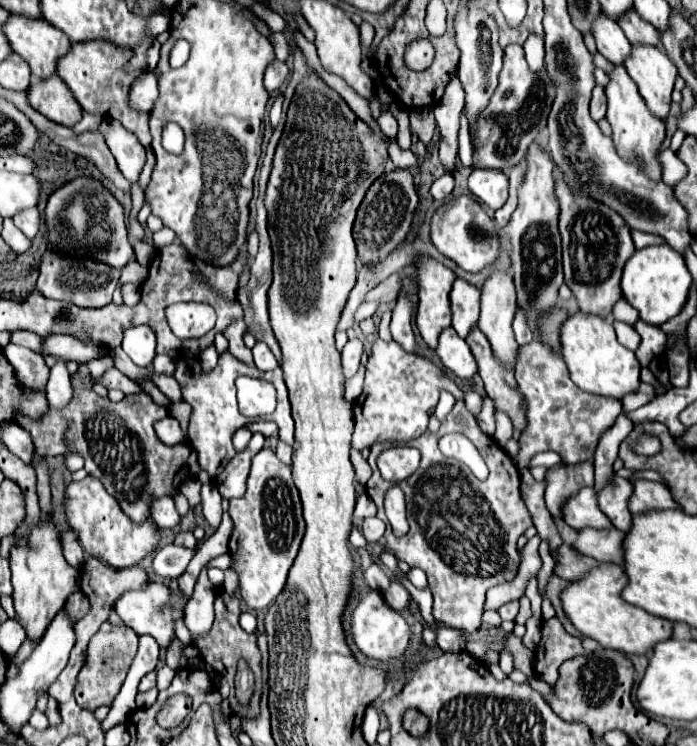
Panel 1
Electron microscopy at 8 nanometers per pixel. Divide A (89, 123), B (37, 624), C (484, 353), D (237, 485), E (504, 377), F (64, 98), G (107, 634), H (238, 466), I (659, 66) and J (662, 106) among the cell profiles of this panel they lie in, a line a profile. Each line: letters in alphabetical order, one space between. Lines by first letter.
A
B
C E
D H
F
G
I J

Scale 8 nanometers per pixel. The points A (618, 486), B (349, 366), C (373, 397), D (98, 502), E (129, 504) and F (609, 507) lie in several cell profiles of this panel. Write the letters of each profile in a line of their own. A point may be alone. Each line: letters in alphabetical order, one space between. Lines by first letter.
A F
B
C
D
E

